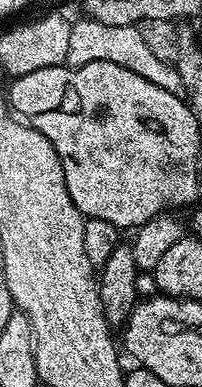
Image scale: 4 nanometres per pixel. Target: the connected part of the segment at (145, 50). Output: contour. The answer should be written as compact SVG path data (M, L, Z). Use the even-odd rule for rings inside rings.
M80 17L80 20L77 21L76 19L72 23L70 29L70 43L66 52L67 66L81 67L94 61L110 61L114 65L122 65L126 69L138 73L138 77L146 77L146 81L150 81L170 93L180 95L182 88L175 66L169 60L167 63L166 60L156 56L155 49L148 47L148 43L144 40L144 35L140 30L141 28L136 25L131 27L106 25L91 17Z

